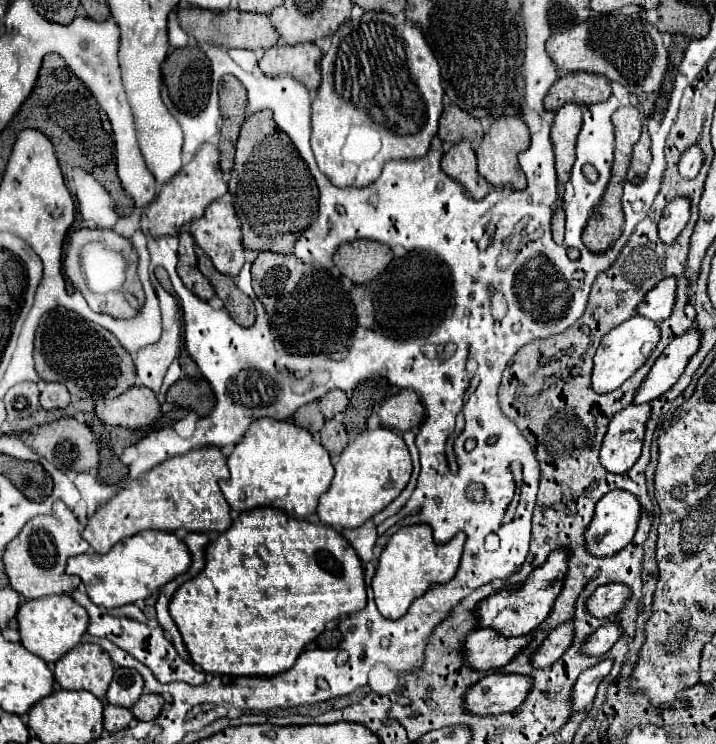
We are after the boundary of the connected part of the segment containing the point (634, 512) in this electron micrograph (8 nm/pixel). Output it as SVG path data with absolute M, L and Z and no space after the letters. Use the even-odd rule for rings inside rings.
M611 491L611 493L603 495L595 505L595 515L583 535L587 553L591 553L593 557L609 557L609 555L615 555L617 551L621 551L635 535L639 515L641 515L641 505L635 495L631 495L627 491Z

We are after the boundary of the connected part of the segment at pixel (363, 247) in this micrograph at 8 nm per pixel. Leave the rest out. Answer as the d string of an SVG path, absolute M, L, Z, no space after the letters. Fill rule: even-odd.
M355 239L339 245L335 253L335 265L341 275L349 277L353 283L373 281L393 259L393 251L379 241Z

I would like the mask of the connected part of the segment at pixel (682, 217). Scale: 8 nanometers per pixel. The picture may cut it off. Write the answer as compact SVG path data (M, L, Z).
M675 199L663 209L663 217L659 221L659 239L665 245L671 245L679 233L685 229L689 221L689 201Z

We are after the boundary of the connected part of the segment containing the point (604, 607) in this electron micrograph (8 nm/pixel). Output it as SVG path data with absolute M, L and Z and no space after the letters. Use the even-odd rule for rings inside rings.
M619 583L601 585L595 589L595 593L589 595L589 599L585 601L585 609L591 617L597 617L597 619L613 617L623 607L629 593L631 591Z

